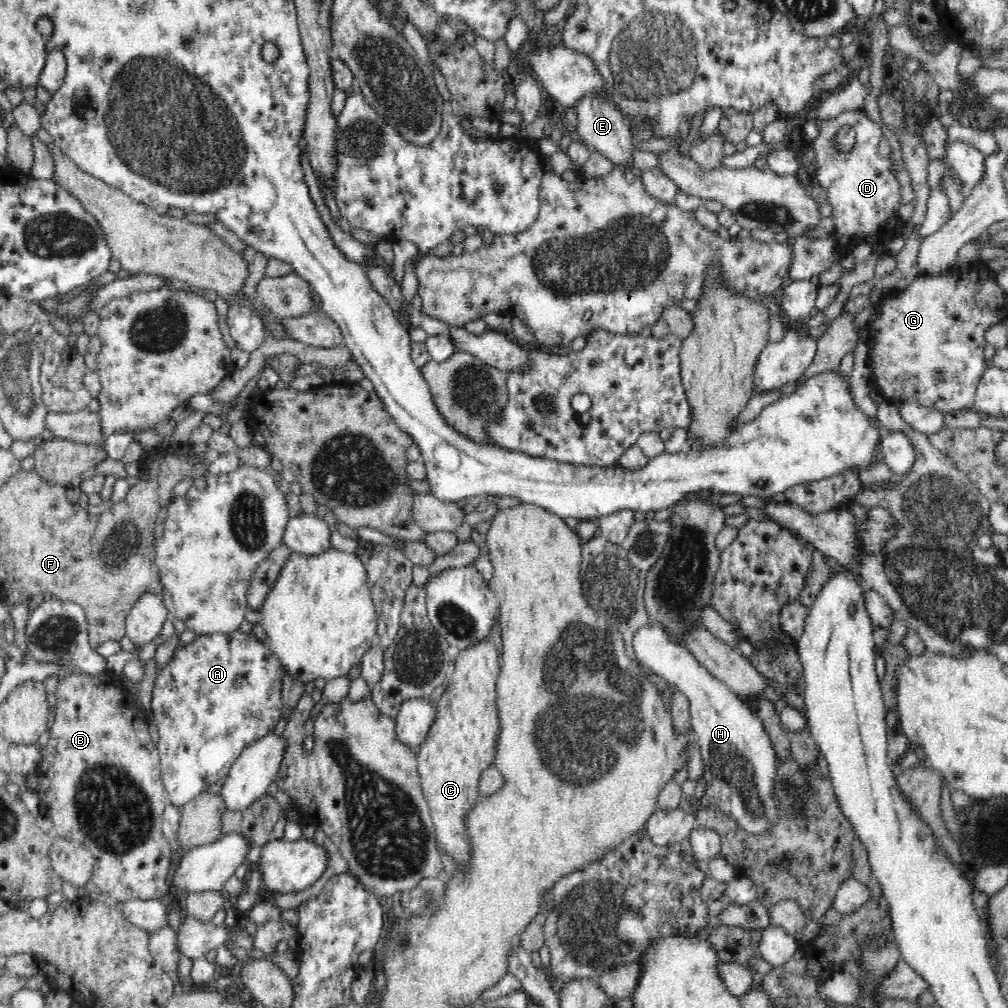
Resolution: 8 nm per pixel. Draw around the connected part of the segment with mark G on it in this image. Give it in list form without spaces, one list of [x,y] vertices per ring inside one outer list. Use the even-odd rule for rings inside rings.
[[[982,261],[970,264],[968,268],[954,268],[944,275],[921,274],[916,277],[902,292],[884,295],[880,302],[874,306],[874,319],[868,325],[869,342],[869,368],[871,385],[873,385],[881,395],[887,400],[897,404],[908,402],[938,410],[944,414],[955,413],[957,410],[970,409],[975,402],[975,393],[979,382],[979,377],[983,375],[983,370],[987,368],[986,359],[984,359],[984,346],[986,346],[986,337],[984,332],[994,326],[994,324],[1003,323],[1006,316],[1006,294],[1002,287],[996,283],[995,270],[991,269]]]

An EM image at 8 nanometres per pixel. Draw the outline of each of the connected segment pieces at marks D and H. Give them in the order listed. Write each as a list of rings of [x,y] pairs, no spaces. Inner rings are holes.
[[[859,109],[843,111],[833,118],[819,122],[819,134],[812,139],[814,162],[816,162],[815,183],[826,190],[832,204],[832,216],[836,222],[836,234],[832,236],[835,252],[839,258],[850,253],[850,242],[860,244],[874,240],[876,232],[894,232],[894,226],[900,224],[896,210],[900,208],[900,184],[896,174],[890,170],[890,146],[882,136],[881,125]],[[844,124],[850,124],[855,130],[854,148],[845,153],[832,149],[834,136]]]
[[[652,624],[642,626],[634,635],[633,648],[636,662],[642,668],[674,685],[689,703],[691,730],[702,754],[706,780],[704,794],[700,799],[691,800],[692,811],[709,803],[718,812],[733,815],[741,828],[765,833],[766,826],[771,825],[768,822],[779,813],[773,798],[774,756],[777,754],[757,713],[700,665],[686,646],[673,640],[664,628]]]

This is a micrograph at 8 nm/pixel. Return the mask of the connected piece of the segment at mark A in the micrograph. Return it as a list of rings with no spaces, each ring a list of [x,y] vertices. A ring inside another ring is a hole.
[[[239,628],[231,633],[200,635],[192,642],[182,647],[173,661],[170,663],[166,662],[166,666],[162,666],[162,670],[160,670],[155,677],[150,711],[152,712],[151,720],[156,725],[156,728],[158,728],[159,741],[157,742],[157,749],[159,750],[161,775],[165,792],[168,796],[167,802],[170,802],[170,806],[182,808],[186,803],[192,801],[194,797],[206,791],[210,784],[220,780],[223,776],[227,776],[230,767],[246,747],[260,740],[260,738],[266,736],[267,733],[274,731],[274,726],[276,726],[276,723],[280,720],[281,709],[283,708],[281,690],[282,678],[284,678],[285,672],[278,657],[272,652],[272,649],[268,645],[260,641],[252,632],[244,633]]]

